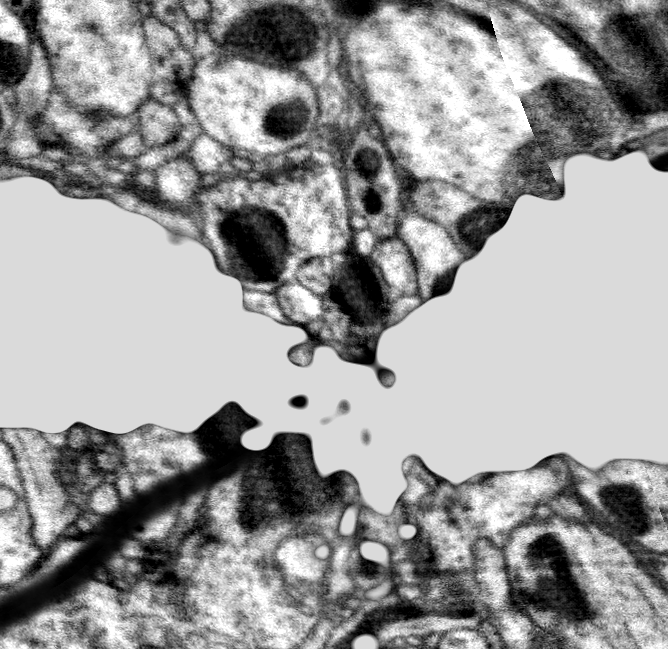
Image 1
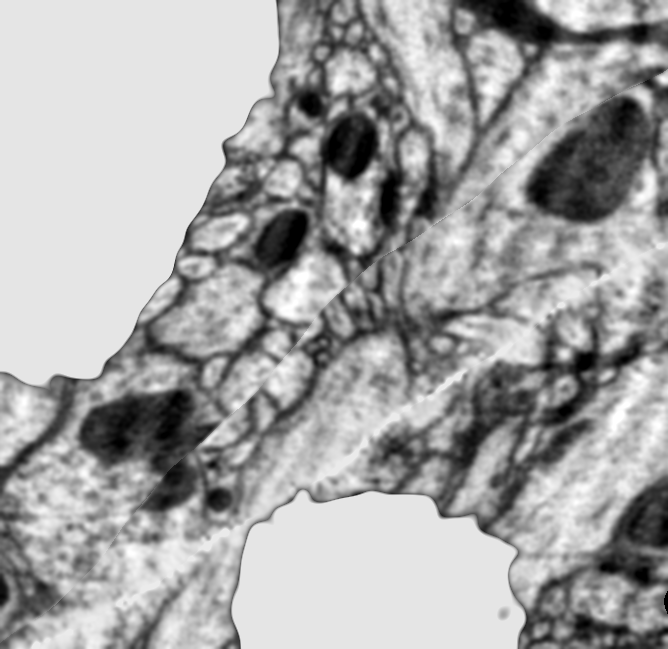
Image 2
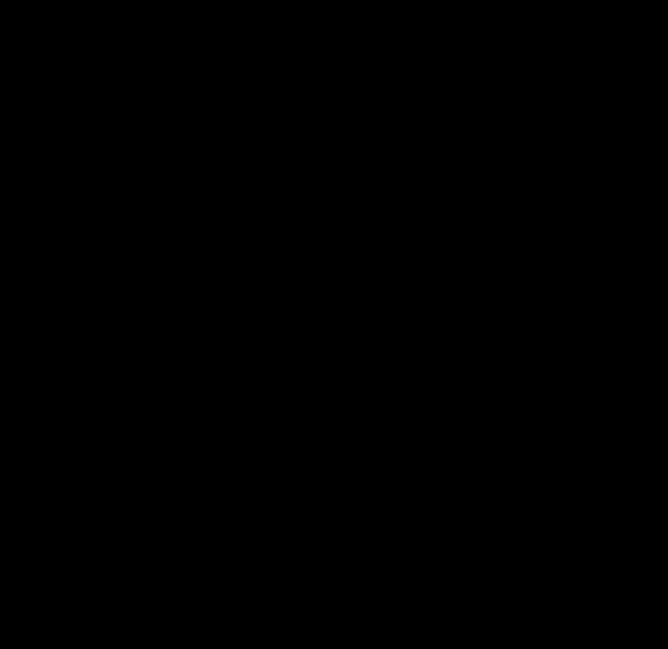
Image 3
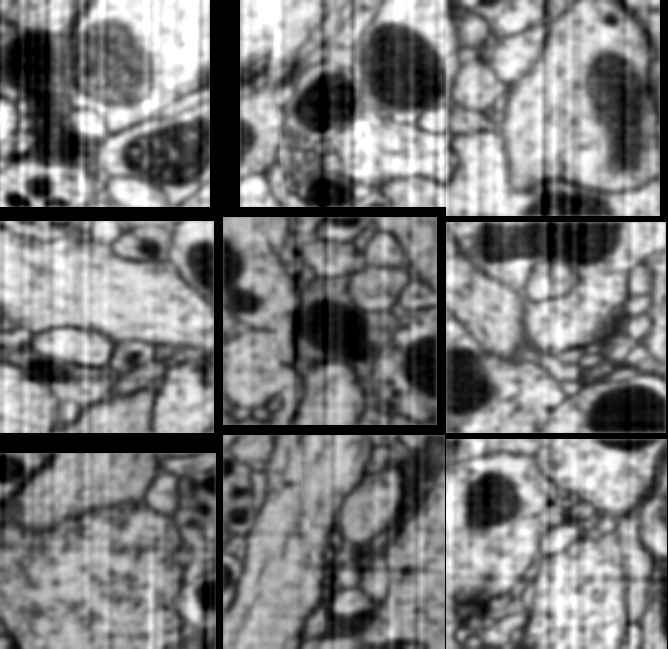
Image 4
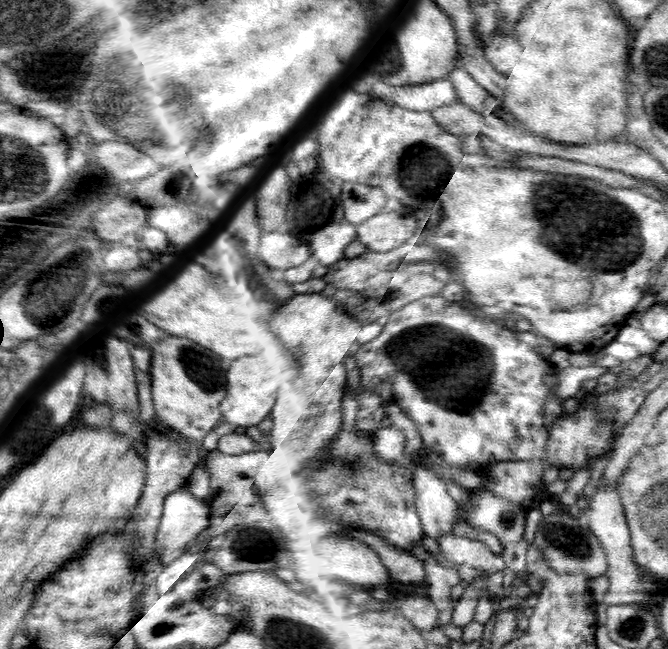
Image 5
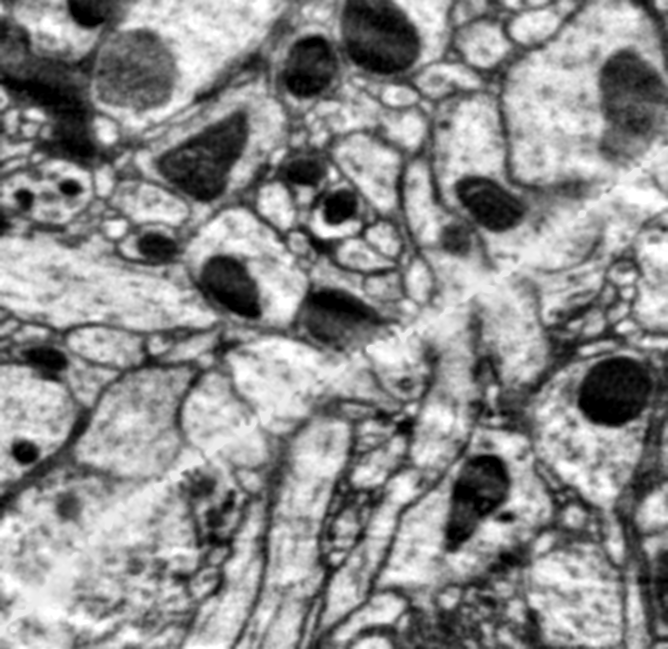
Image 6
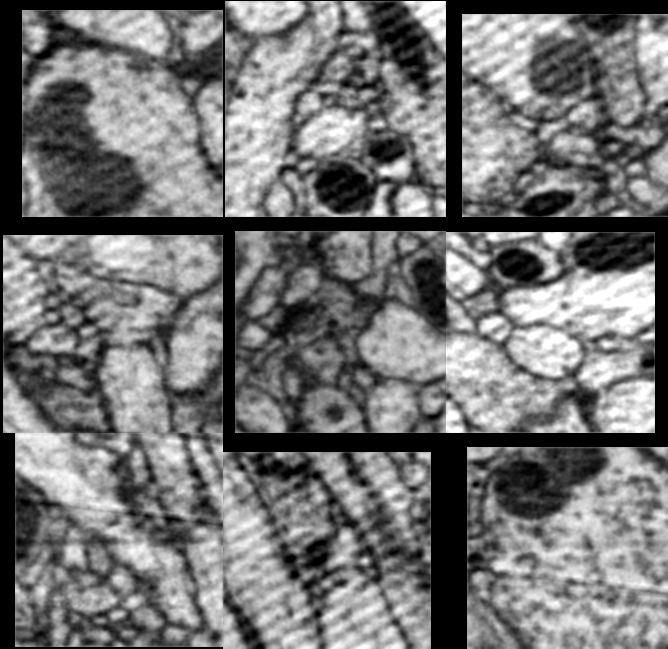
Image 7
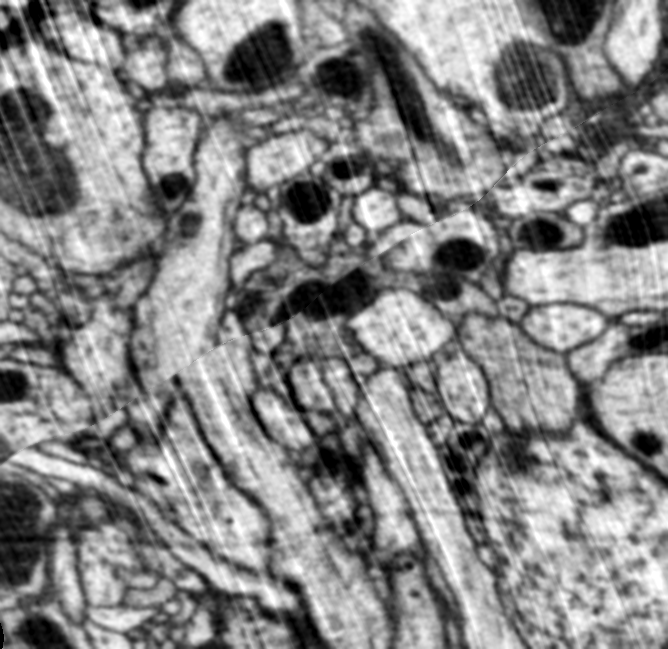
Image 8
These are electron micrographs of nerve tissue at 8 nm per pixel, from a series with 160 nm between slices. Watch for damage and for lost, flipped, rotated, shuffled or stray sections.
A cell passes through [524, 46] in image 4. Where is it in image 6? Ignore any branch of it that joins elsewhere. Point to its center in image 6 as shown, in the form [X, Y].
[527, 28]

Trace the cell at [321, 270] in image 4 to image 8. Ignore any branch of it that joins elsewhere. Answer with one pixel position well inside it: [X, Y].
[243, 263]

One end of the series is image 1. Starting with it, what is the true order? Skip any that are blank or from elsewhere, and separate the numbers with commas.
1, 5, 4, 6, 8, 7, 2

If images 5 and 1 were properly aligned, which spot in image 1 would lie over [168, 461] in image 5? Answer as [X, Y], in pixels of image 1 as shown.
[472, 509]

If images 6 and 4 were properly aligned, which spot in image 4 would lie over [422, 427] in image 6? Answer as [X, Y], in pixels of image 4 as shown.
[421, 439]

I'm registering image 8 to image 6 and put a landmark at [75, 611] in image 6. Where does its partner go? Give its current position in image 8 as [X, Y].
[597, 602]

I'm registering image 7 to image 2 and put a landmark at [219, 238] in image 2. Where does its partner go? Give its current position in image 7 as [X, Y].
[473, 285]

